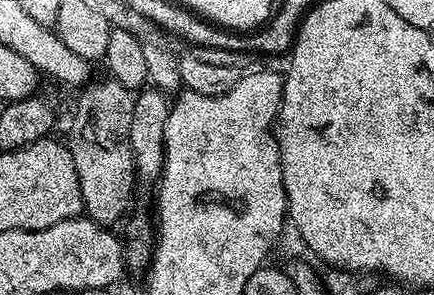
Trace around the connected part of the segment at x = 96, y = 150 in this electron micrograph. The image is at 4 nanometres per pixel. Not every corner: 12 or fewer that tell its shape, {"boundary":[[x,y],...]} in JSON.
{"boundary":[[112,77],[80,92],[67,146],[83,211],[126,218],[137,183],[134,92]]}

